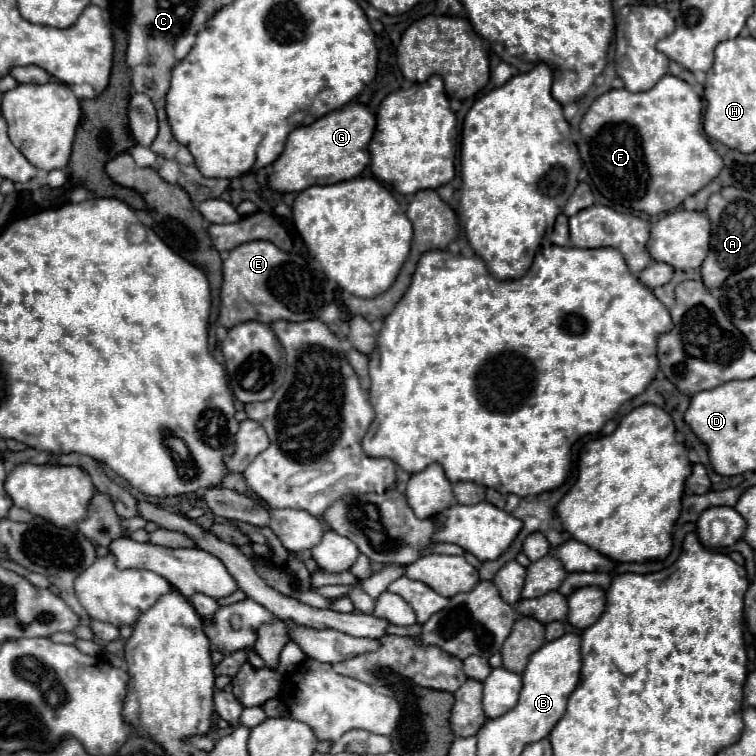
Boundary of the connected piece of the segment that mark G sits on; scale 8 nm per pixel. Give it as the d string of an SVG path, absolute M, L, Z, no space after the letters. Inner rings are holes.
M360 103L344 105L342 109L330 111L310 125L298 127L288 135L286 149L274 161L268 185L278 193L298 193L312 185L332 185L346 179L360 177L370 163L368 143L376 127L376 115L370 107Z

